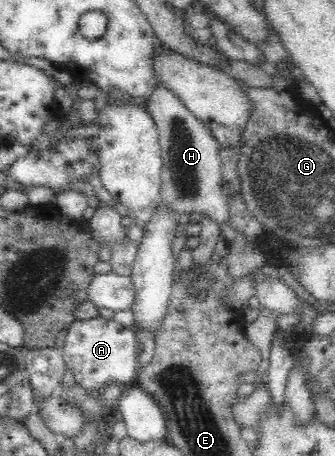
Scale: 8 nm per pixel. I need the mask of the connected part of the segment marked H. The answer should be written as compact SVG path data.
M158 82L153 94L147 99L146 107L158 129L158 142L162 155L160 201L164 204L164 208L177 215L193 214L193 212L206 214L211 220L217 222L219 227L222 224L229 224L229 207L227 207L229 203L225 201L227 188L222 179L220 148L209 126L202 124L181 98L177 98L173 92Z

